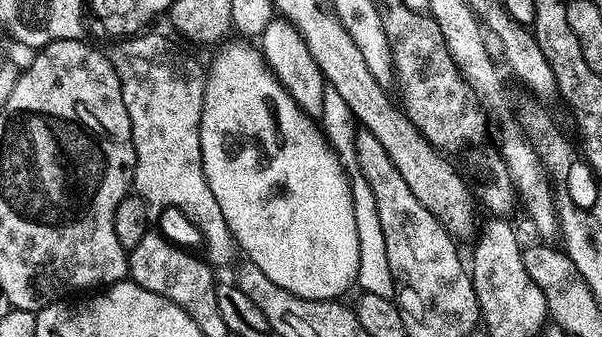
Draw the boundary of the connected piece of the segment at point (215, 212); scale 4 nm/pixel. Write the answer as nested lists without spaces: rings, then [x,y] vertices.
[[[133,36],[130,40],[119,41],[113,49],[108,49],[107,55],[113,64],[115,74],[119,74],[123,90],[123,106],[127,106],[127,114],[131,118],[133,127],[135,146],[133,188],[136,195],[143,197],[150,209],[178,208],[187,219],[194,220],[198,230],[205,235],[205,244],[209,247],[208,263],[214,269],[220,270],[224,264],[231,263],[236,256],[239,256],[239,249],[223,218],[223,210],[219,210],[219,202],[215,202],[215,194],[211,194],[207,186],[203,170],[201,115],[206,69],[200,68],[197,64],[189,65],[185,61],[184,54],[165,36]]]

